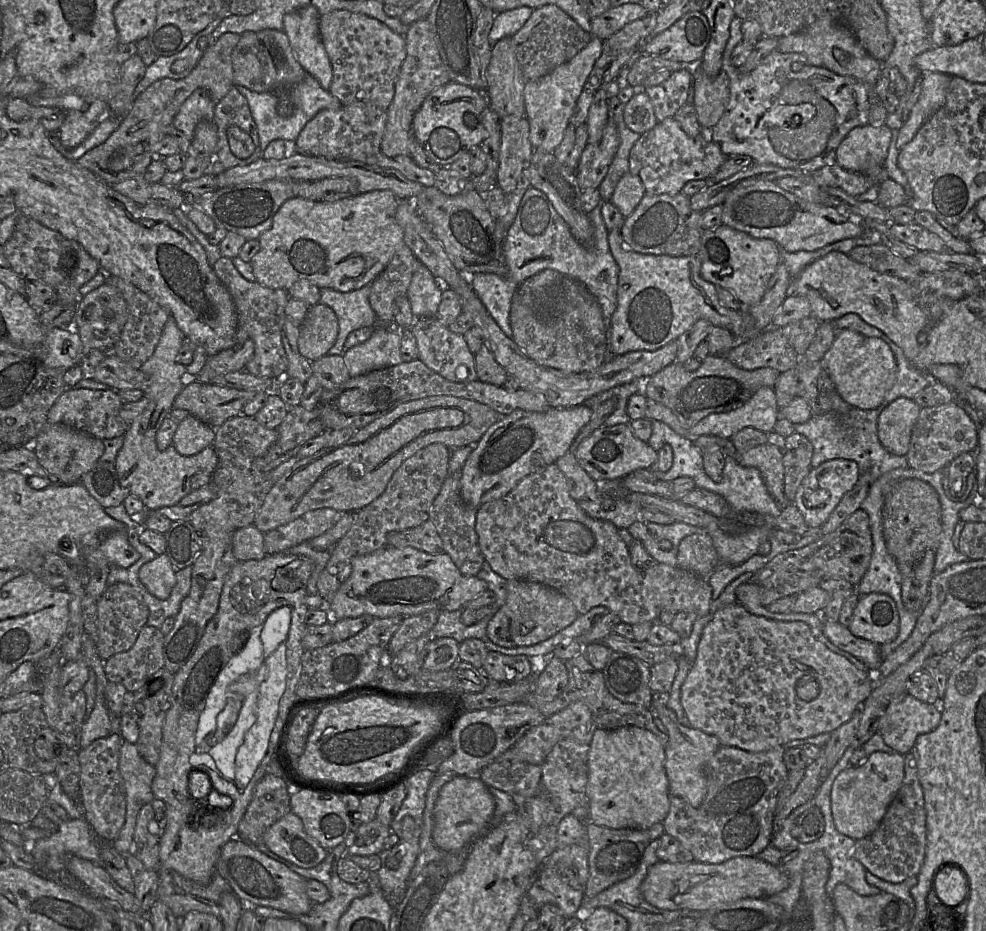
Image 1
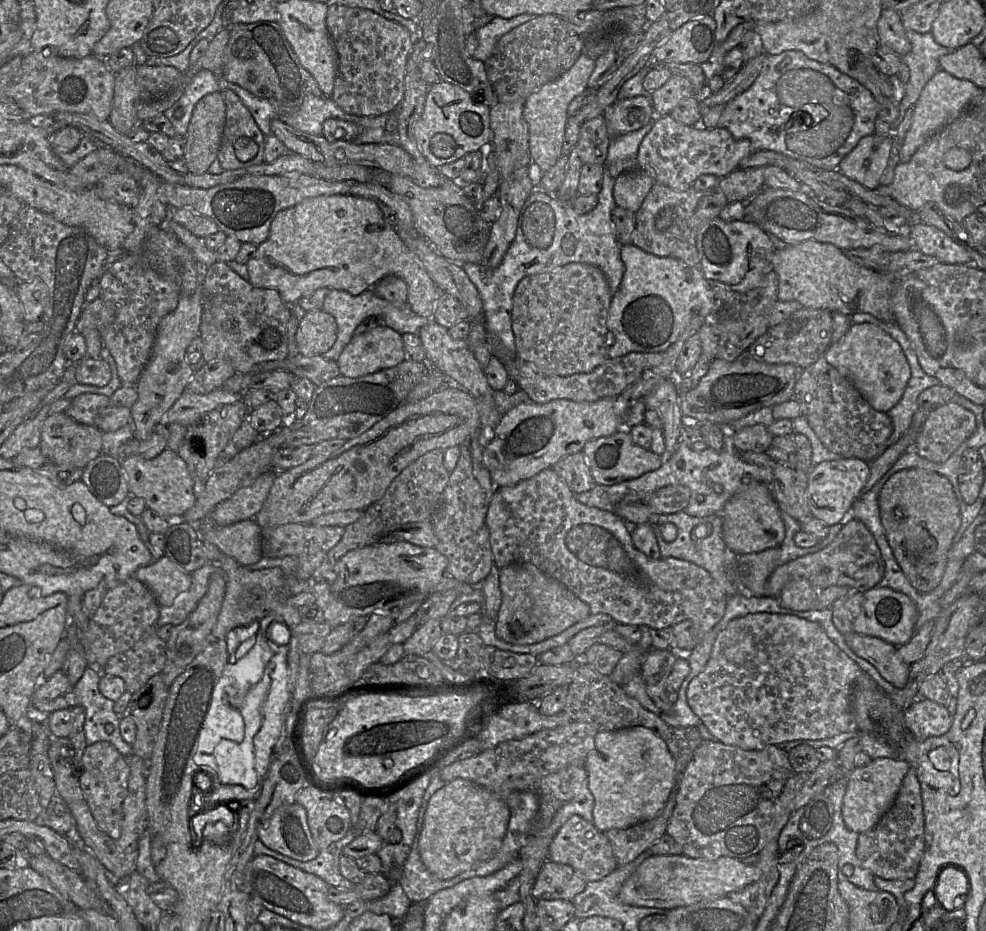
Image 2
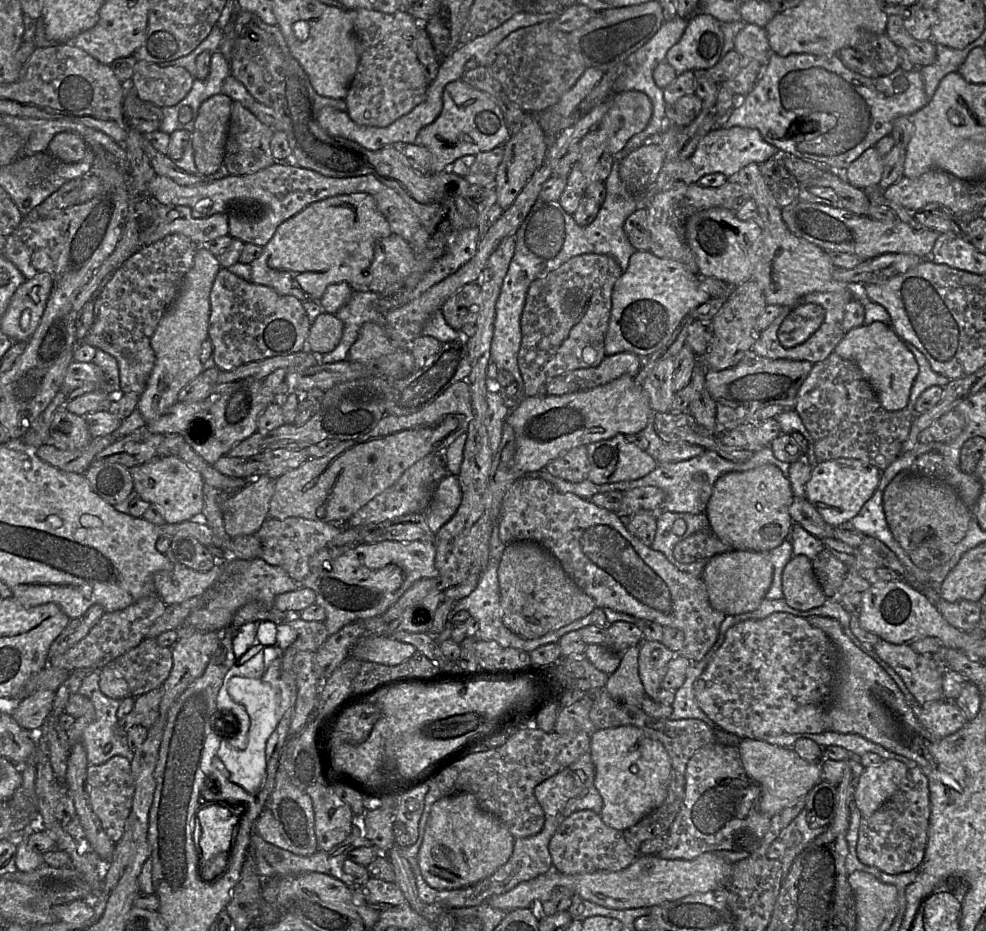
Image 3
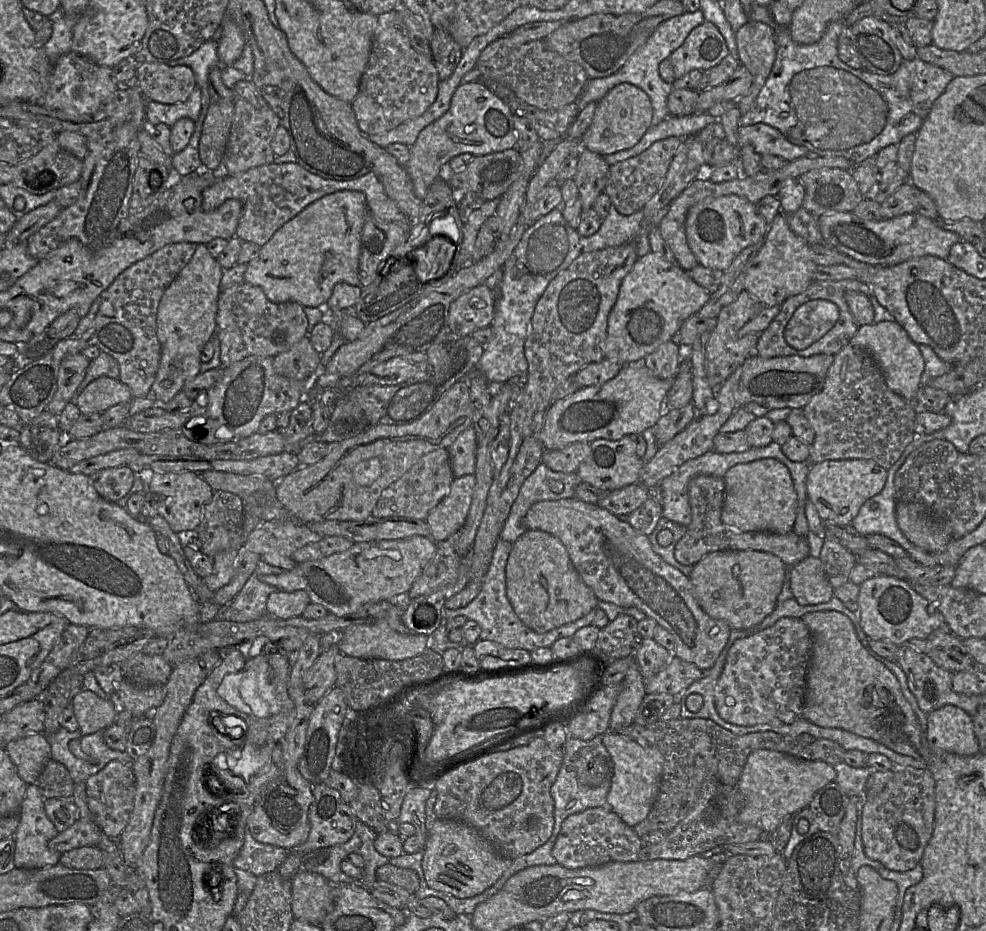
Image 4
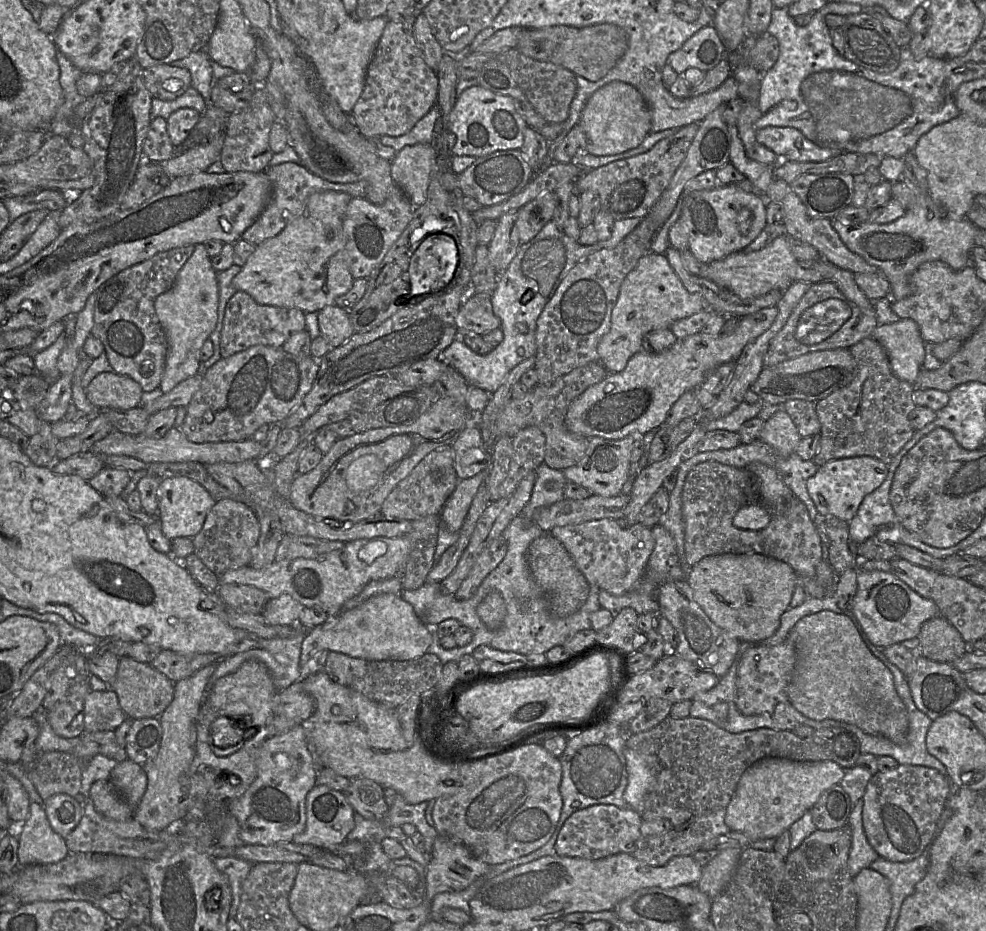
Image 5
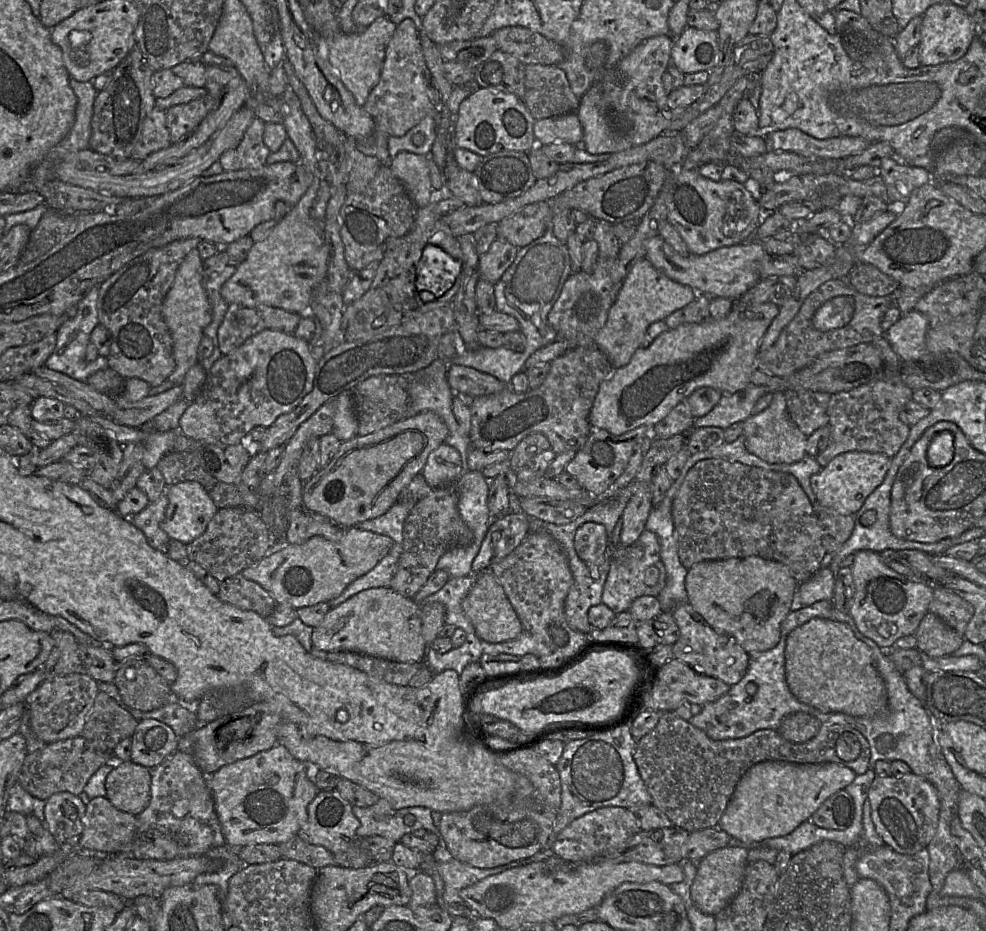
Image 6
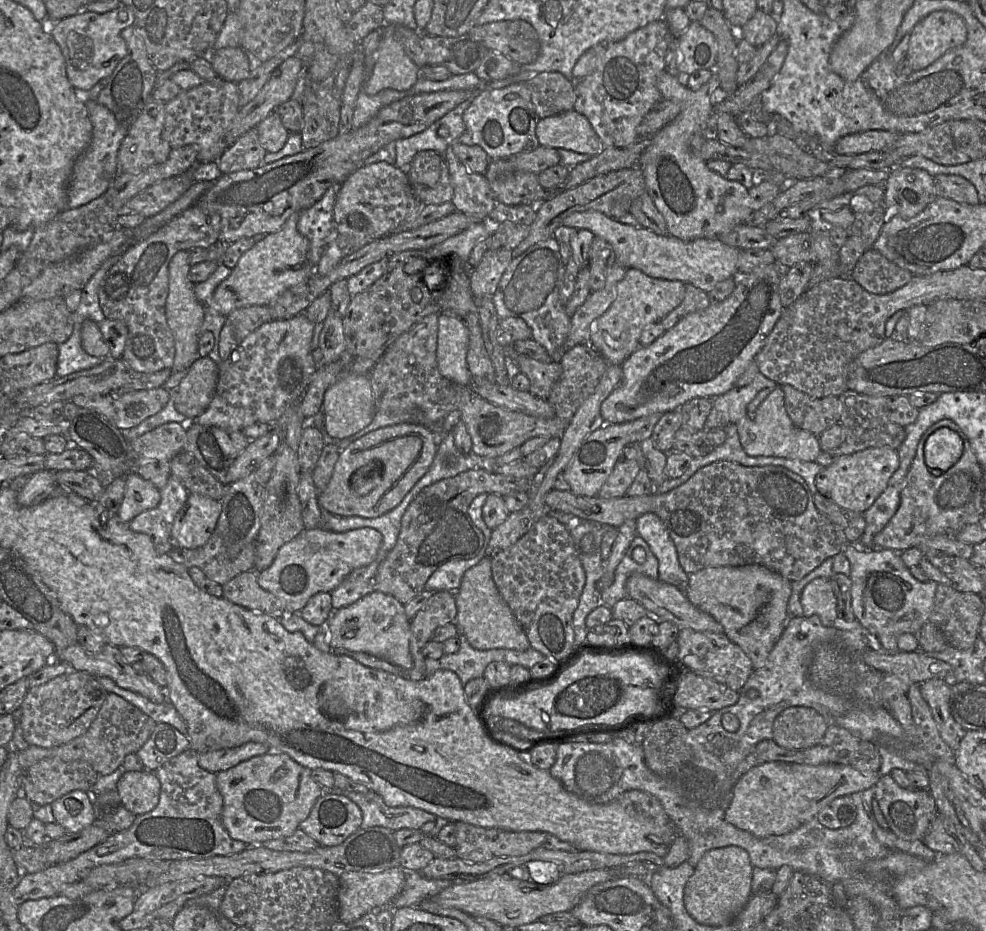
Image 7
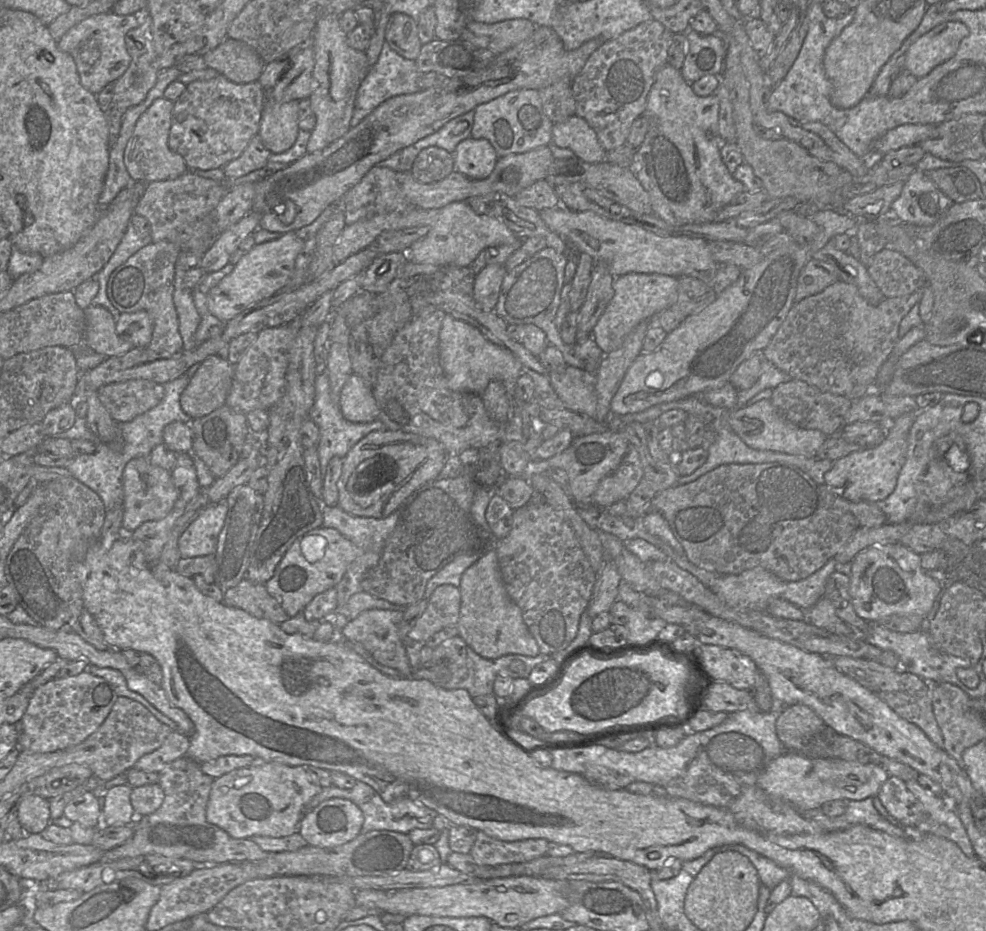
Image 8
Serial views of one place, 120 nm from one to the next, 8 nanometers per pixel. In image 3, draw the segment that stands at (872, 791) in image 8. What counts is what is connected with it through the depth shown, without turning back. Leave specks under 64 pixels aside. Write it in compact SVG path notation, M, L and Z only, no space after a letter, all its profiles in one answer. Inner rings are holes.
M743 739L738 749L747 776L760 787L760 811L770 818L806 797L818 783L824 781L820 763L808 763L800 759L792 748L771 745L760 739Z

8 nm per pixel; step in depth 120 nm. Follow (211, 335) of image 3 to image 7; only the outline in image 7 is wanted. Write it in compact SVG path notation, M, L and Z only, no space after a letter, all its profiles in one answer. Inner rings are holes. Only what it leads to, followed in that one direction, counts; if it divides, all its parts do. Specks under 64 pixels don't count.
M249 306L227 315L219 340L221 362L229 358L250 333L272 320L268 306Z

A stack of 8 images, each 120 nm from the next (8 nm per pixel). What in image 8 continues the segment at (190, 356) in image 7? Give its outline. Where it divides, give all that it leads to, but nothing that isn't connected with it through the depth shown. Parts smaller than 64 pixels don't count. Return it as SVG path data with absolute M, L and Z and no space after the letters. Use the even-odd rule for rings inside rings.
M174 287L173 303L178 315L179 333L183 341L183 351L189 351L198 345L193 339L199 325L200 316L195 308L189 289Z

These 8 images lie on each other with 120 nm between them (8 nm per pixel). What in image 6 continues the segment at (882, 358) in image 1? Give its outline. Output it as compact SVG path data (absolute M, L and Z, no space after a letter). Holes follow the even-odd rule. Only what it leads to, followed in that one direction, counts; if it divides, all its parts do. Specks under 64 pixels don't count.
M912 309L901 315L885 333L894 352L902 362L916 360L925 351L925 336L928 330L928 319L924 314Z

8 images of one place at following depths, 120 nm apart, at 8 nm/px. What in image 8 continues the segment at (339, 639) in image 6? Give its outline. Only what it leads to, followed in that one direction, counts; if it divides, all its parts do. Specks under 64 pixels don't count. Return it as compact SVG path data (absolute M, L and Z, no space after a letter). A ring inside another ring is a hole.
M370 609L361 612L350 620L342 629L341 634L348 640L361 643L380 664L396 669L403 676L410 676L412 668L406 654L404 642L398 634L398 625L402 610Z

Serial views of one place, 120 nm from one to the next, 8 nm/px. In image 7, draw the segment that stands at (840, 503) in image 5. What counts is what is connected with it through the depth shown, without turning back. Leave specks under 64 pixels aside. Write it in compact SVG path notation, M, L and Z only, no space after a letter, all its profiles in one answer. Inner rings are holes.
M889 447L868 448L841 456L817 474L815 483L819 493L840 507L863 513L885 490L889 479L898 467L897 450Z

